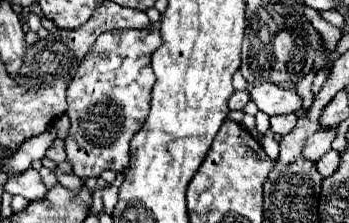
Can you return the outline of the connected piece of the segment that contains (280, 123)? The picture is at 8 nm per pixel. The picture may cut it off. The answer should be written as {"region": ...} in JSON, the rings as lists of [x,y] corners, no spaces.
{"region":[[[291,113],[291,115],[277,115],[277,117],[271,117],[271,129],[273,133],[279,133],[279,135],[287,135],[297,123],[297,115]]]}

